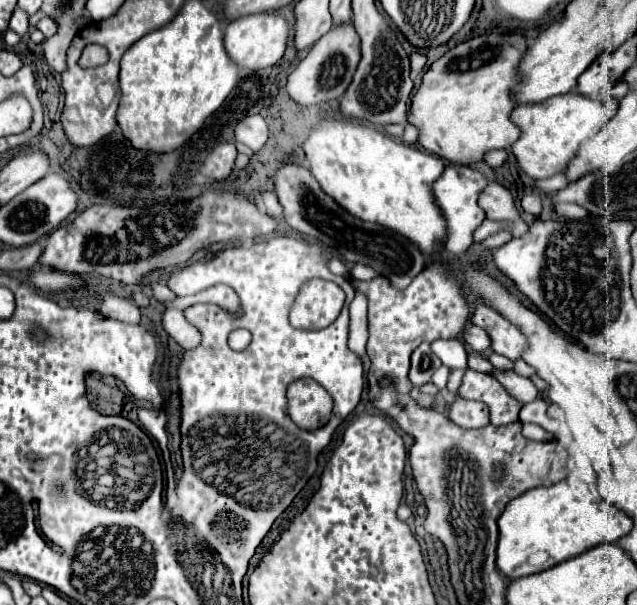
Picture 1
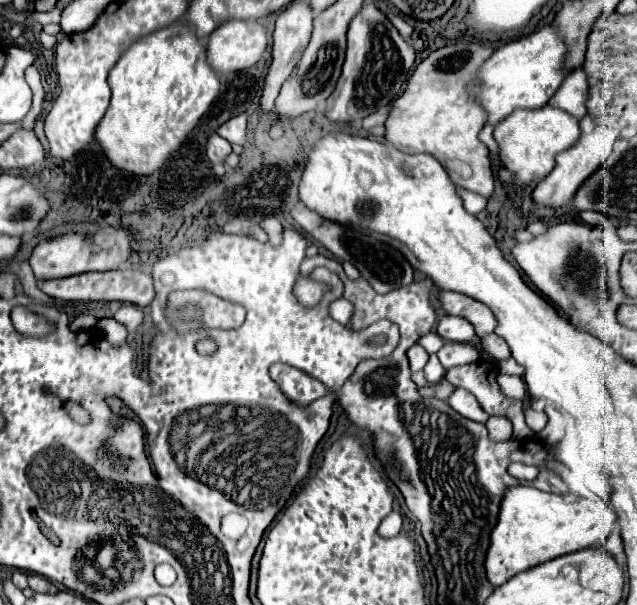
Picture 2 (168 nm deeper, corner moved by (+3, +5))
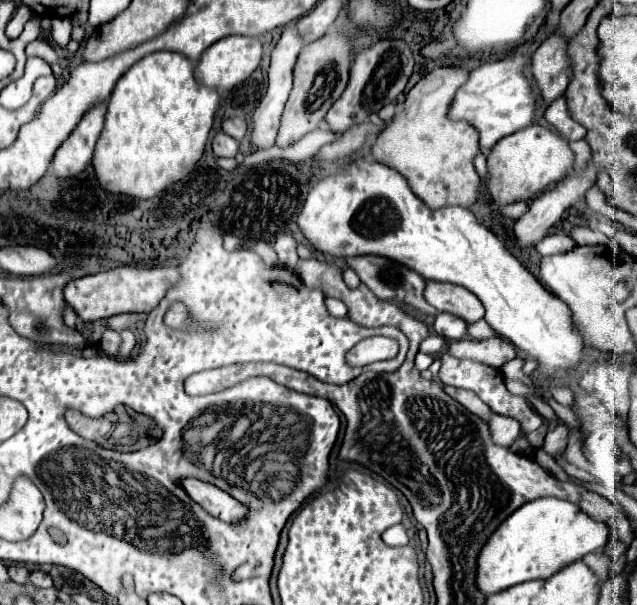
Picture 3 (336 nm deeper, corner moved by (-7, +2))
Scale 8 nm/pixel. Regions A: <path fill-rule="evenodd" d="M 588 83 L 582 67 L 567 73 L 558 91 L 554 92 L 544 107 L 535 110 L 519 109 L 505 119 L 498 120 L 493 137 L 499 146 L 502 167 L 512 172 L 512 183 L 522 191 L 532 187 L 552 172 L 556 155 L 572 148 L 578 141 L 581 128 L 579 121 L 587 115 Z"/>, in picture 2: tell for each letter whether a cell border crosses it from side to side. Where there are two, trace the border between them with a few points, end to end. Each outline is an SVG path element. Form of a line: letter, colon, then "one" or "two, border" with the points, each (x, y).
A: two, border (546, 105), (568, 111), (578, 121)

